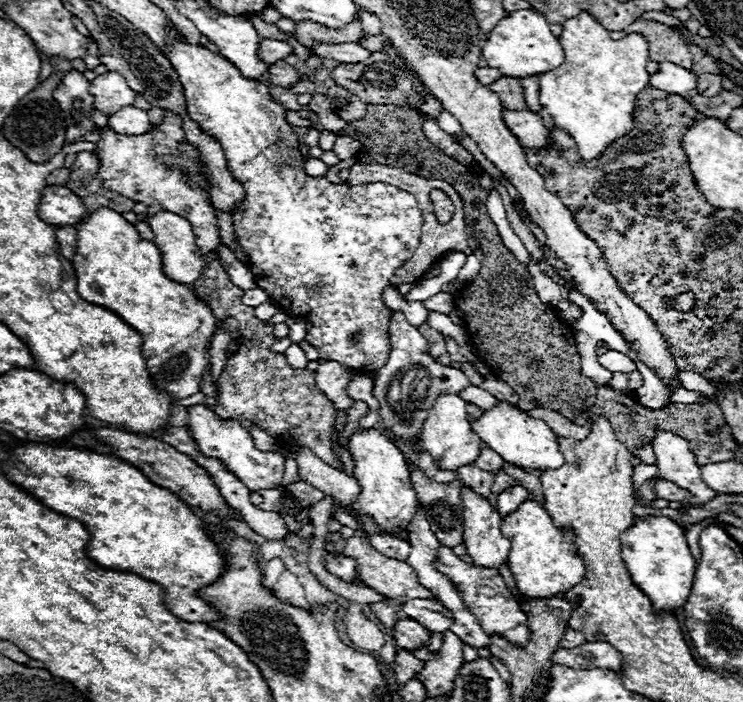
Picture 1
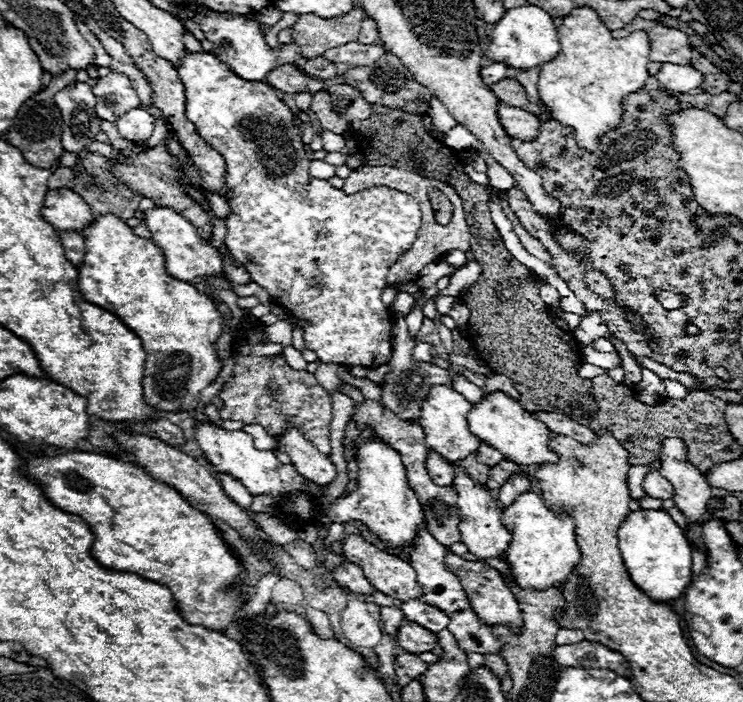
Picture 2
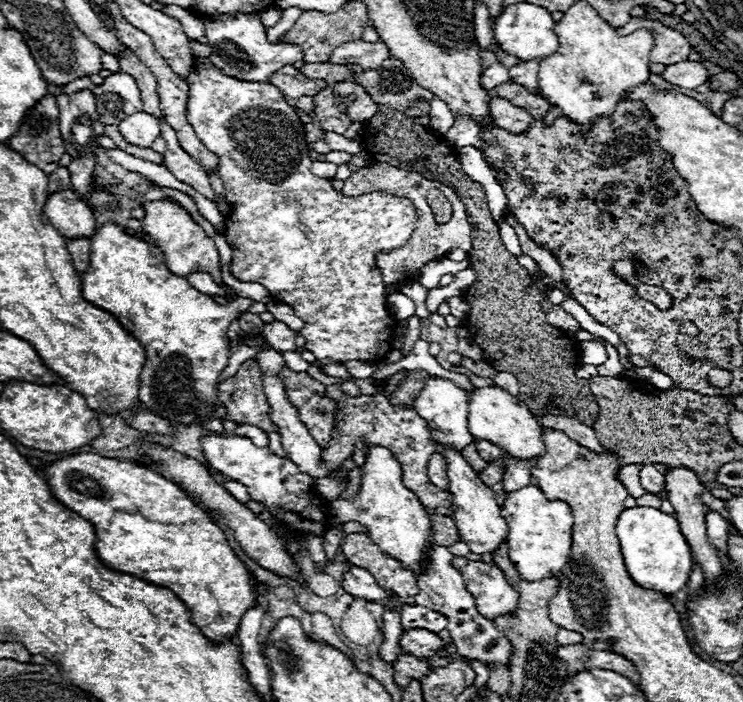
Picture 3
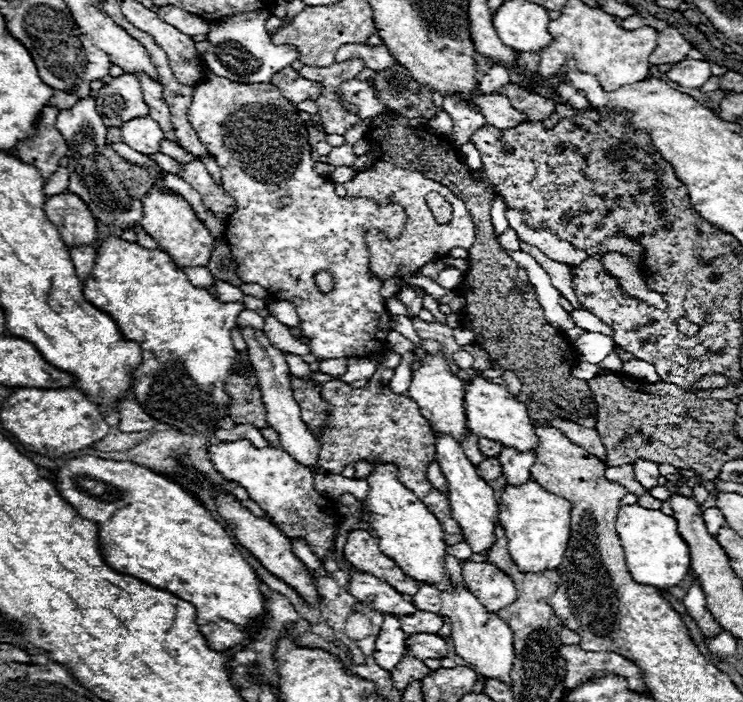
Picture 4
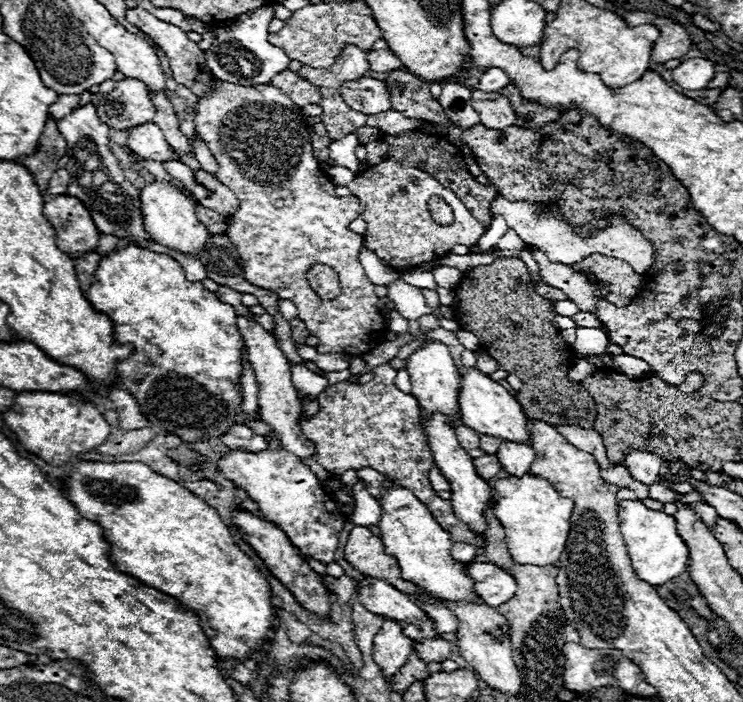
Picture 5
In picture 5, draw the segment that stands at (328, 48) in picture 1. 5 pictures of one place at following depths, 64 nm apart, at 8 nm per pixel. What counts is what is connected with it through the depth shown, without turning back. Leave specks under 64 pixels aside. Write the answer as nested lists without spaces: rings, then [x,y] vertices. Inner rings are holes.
[[[386,48],[386,50],[368,50],[368,60],[370,60],[370,68],[374,72],[390,72],[390,70],[398,70],[404,68],[404,64]]]

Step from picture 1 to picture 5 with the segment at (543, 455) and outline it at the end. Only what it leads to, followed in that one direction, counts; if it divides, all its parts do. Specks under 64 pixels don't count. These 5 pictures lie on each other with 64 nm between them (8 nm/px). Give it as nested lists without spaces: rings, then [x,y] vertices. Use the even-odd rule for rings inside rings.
[[[470,368],[460,374],[458,408],[460,408],[462,424],[474,428],[478,434],[498,436],[502,440],[514,440],[514,442],[526,442],[530,438],[528,418],[522,412],[518,400],[510,392],[506,392],[498,382],[494,382],[492,378],[488,378],[476,368]]]

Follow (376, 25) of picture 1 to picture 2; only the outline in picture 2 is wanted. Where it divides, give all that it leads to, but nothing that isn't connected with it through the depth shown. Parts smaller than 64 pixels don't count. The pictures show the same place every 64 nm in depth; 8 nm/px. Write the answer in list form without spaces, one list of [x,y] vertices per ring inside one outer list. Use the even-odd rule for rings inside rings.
[[[366,18],[362,22],[362,32],[360,32],[360,38],[358,42],[362,44],[374,44],[378,40],[378,28],[376,28],[376,22],[372,18]]]

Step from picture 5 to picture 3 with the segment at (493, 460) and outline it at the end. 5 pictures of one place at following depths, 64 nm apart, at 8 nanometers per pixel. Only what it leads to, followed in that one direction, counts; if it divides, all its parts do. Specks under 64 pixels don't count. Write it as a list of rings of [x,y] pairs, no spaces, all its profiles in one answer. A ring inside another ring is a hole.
[[[498,460],[488,462],[486,468],[480,472],[480,478],[484,480],[486,486],[492,486],[492,484],[496,484],[496,482],[500,482],[504,478],[504,466]]]

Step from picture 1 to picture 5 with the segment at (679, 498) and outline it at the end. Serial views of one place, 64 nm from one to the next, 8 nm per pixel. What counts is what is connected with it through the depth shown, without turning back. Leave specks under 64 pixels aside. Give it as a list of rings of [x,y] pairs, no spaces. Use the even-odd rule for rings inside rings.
[[[630,450],[622,460],[622,466],[630,470],[632,478],[636,478],[646,486],[650,486],[658,478],[662,464],[664,460],[660,456],[646,450]]]

